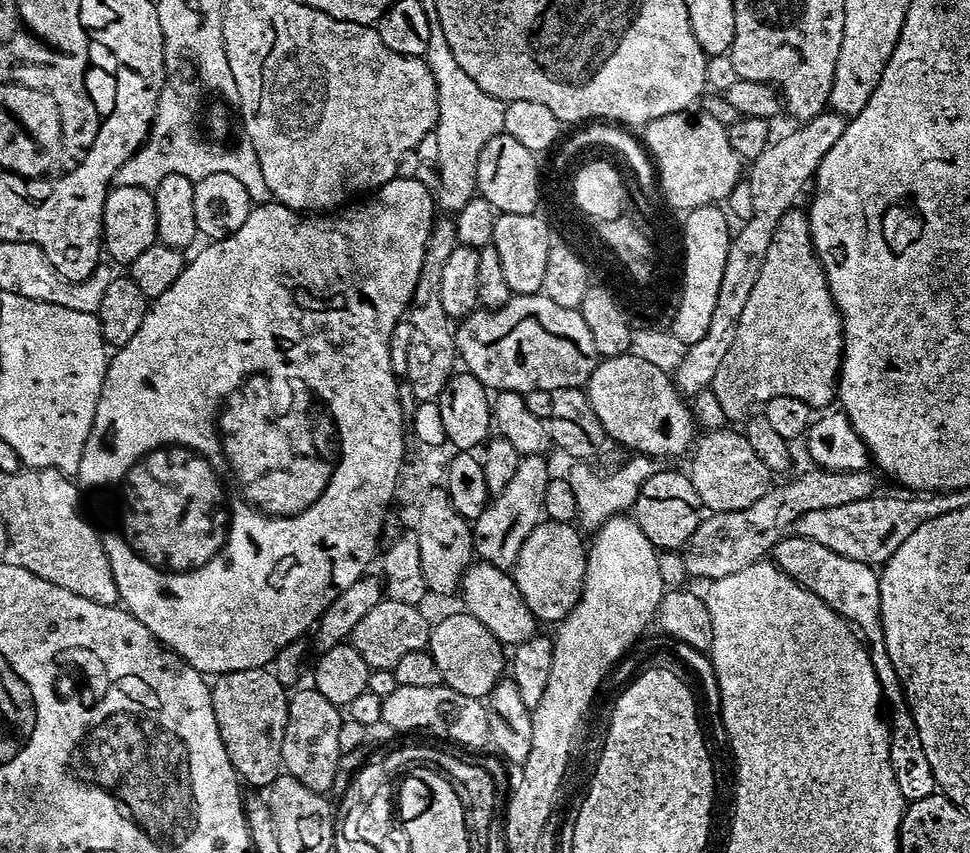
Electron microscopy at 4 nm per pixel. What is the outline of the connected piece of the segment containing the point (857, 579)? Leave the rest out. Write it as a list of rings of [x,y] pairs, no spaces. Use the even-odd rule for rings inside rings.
[[[785,534],[772,547],[770,556],[776,567],[785,572],[796,584],[801,584],[803,588],[822,598],[826,606],[830,606],[842,619],[847,620],[862,637],[874,670],[878,674],[883,703],[890,713],[888,741],[894,782],[898,782],[898,790],[902,790],[902,798],[906,802],[933,795],[937,791],[934,770],[930,770],[926,750],[922,750],[922,738],[918,738],[918,726],[914,722],[912,711],[908,709],[904,688],[894,670],[894,662],[890,662],[890,654],[886,654],[886,638],[882,630],[880,613],[879,571],[873,565],[854,562],[854,558],[842,558],[842,554],[826,550],[826,546],[821,546],[819,542],[810,542],[810,538],[802,538],[795,534]]]

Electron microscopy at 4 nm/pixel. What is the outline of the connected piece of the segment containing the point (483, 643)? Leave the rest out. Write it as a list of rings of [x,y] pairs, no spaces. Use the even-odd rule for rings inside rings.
[[[466,611],[431,625],[427,651],[438,662],[441,681],[458,694],[470,694],[470,698],[487,698],[506,672],[506,652],[500,641]]]

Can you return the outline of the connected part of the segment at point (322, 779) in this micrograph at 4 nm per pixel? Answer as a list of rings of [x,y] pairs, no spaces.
[[[314,686],[297,687],[288,698],[288,721],[282,734],[282,768],[302,786],[315,792],[331,793],[336,784],[338,762],[342,753],[338,750],[338,726],[341,709],[326,698]]]

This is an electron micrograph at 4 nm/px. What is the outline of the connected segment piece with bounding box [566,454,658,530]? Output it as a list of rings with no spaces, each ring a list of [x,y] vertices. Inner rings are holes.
[[[632,454],[625,464],[617,466],[613,472],[599,472],[588,462],[576,462],[566,472],[570,486],[574,489],[574,498],[578,501],[578,524],[581,529],[595,530],[602,527],[609,518],[627,513],[638,498],[638,490],[658,471],[658,460],[655,456]]]

